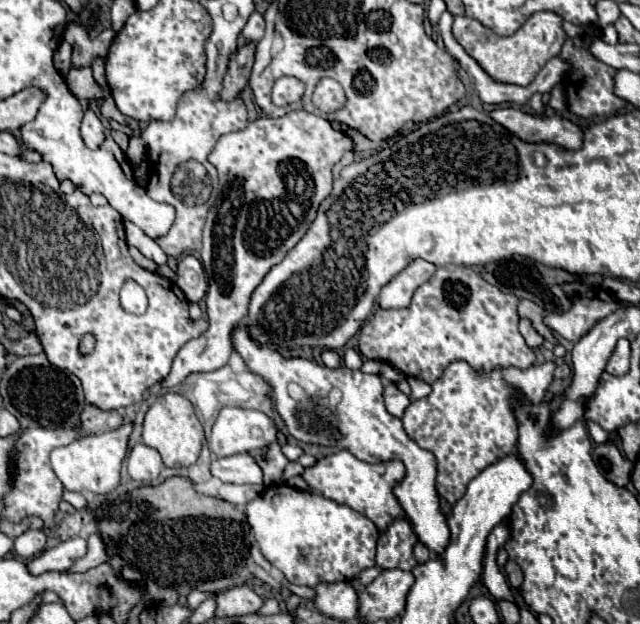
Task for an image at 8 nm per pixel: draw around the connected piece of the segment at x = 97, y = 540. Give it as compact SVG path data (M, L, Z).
M92 533L88 537L88 553L82 559L78 559L78 563L70 571L86 571L90 567L96 567L98 563L104 563L106 559L108 559L106 543L102 541L102 537L98 533Z

